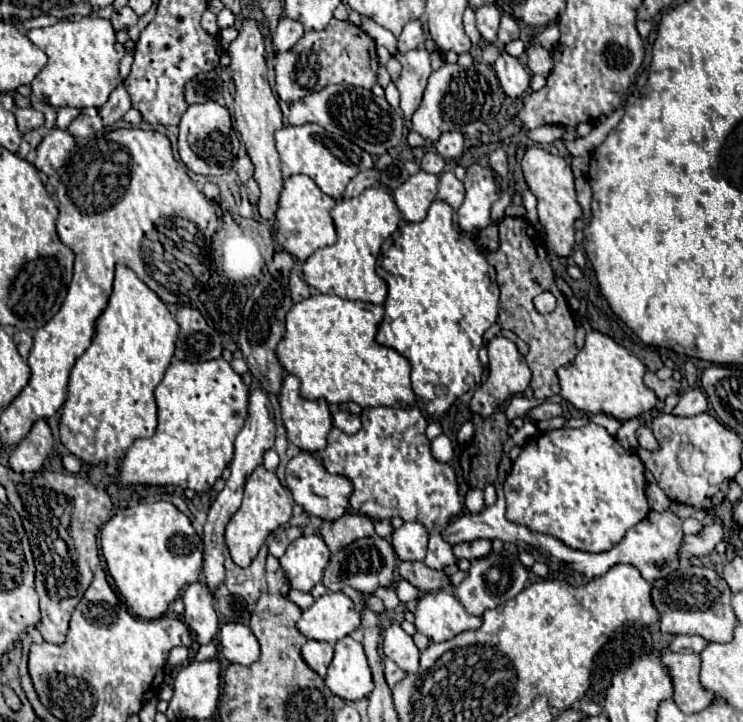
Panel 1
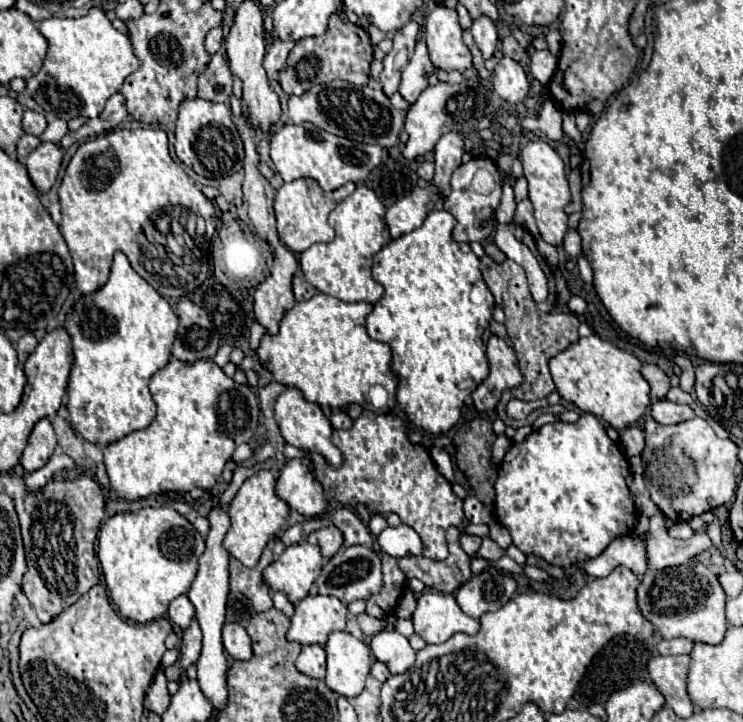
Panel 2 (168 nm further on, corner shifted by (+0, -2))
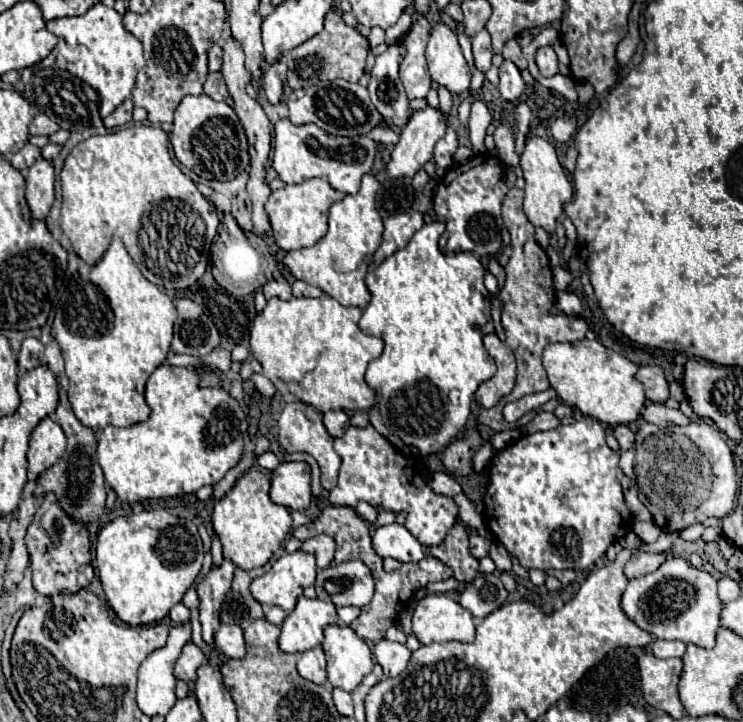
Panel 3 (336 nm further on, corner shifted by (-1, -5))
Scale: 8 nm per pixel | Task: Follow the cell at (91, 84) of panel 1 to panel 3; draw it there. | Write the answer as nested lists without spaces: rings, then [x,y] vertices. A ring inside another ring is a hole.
[[[95,3],[91,9],[77,17],[51,19],[47,21],[47,29],[59,37],[59,43],[45,59],[21,71],[21,81],[25,85],[23,95],[29,103],[33,103],[41,113],[45,113],[65,131],[105,133],[103,117],[113,113],[125,99],[131,97],[135,77],[145,65],[141,41],[125,29],[123,15],[119,15],[113,7],[105,7],[103,3]]]

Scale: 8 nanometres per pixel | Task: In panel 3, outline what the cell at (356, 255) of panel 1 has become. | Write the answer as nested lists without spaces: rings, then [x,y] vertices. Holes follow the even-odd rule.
[[[367,173],[361,181],[361,189],[355,195],[345,195],[341,201],[335,201],[327,213],[329,229],[313,247],[289,251],[283,257],[283,265],[291,271],[295,279],[301,279],[309,285],[323,289],[327,295],[337,299],[341,305],[353,305],[365,309],[369,303],[369,289],[365,287],[367,267],[375,249],[381,245],[383,221],[375,209],[375,193],[379,181]]]

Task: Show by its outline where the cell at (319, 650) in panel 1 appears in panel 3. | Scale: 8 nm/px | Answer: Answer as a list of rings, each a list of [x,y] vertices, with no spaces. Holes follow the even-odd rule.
[[[317,645],[315,649],[309,649],[305,653],[299,655],[297,661],[297,671],[301,673],[301,677],[313,681],[313,683],[327,683],[327,671],[325,671],[325,655],[323,655],[323,647]]]

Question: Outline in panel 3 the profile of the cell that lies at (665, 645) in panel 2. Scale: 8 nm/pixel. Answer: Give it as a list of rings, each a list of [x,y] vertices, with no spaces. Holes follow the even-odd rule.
[[[653,641],[651,651],[659,659],[669,659],[669,657],[681,657],[685,653],[685,645],[681,641]]]

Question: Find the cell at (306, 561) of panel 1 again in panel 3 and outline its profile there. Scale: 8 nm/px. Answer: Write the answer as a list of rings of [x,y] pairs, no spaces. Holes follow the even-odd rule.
[[[305,551],[287,553],[261,577],[253,579],[251,595],[261,605],[277,605],[291,613],[303,589],[315,583],[315,557]]]

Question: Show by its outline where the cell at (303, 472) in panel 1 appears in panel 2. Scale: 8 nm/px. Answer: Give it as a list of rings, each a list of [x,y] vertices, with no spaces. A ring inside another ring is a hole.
[[[294,458],[286,462],[280,478],[276,480],[276,494],[304,518],[320,518],[326,514],[326,492],[324,486],[320,486],[308,458]]]

